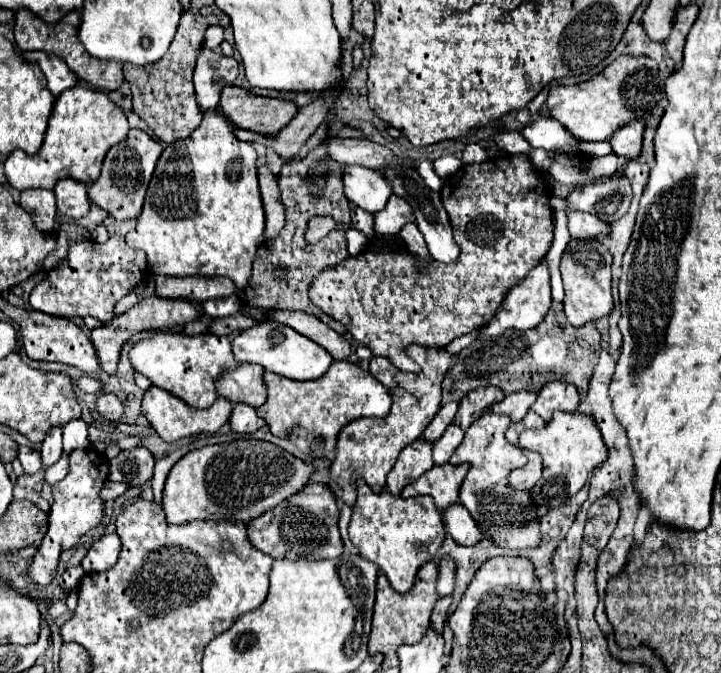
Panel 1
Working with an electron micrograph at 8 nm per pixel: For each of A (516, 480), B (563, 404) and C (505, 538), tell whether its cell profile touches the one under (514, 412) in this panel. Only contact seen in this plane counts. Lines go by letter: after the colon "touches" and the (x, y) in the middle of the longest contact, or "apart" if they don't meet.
A: apart
B: touches (533, 402)
C: touches (502, 414)

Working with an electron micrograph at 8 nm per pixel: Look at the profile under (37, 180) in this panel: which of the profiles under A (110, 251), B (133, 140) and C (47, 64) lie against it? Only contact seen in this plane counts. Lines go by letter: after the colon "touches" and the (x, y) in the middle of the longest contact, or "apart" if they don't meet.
A: apart
B: touches (106, 155)
C: touches (68, 88)

